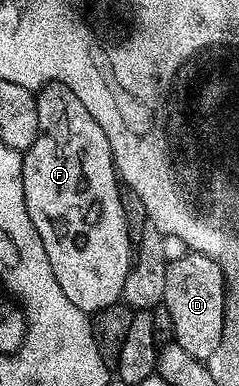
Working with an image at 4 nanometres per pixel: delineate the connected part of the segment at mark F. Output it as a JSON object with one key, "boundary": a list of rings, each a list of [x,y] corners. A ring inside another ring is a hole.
{"boundary":[[[53,80],[43,87],[36,94],[36,111],[38,112],[36,139],[34,144],[23,151],[22,154],[24,159],[22,164],[22,188],[26,196],[26,208],[30,212],[30,220],[34,220],[34,228],[38,228],[38,236],[42,236],[42,250],[46,252],[48,257],[48,266],[54,268],[54,277],[62,287],[62,292],[66,292],[66,300],[71,300],[77,308],[82,308],[85,314],[94,316],[102,308],[113,306],[115,302],[121,301],[126,276],[128,275],[128,267],[134,257],[133,243],[128,243],[128,218],[124,215],[123,204],[120,203],[122,186],[118,181],[116,165],[112,163],[112,153],[106,140],[106,134],[102,132],[102,128],[98,128],[94,116],[90,116],[90,112],[86,112],[86,108],[82,108],[82,100],[78,100],[78,96],[74,96],[74,92],[70,92],[70,88],[66,88],[66,84]]]}

